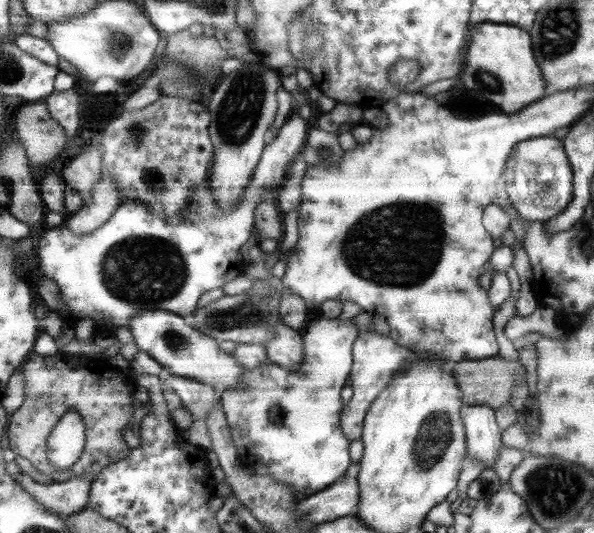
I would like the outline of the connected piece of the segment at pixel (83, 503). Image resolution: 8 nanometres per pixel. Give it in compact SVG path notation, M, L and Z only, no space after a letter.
M21 473L17 480L41 505L61 517L88 507L91 474L76 475L64 482L43 484Z

